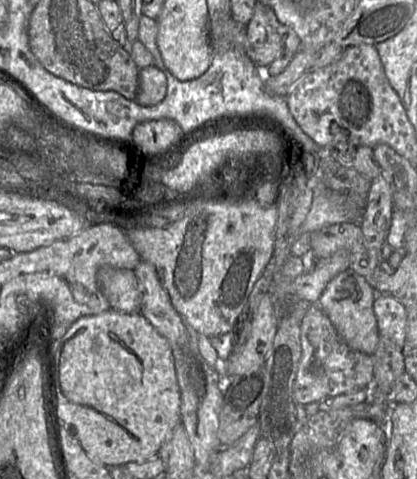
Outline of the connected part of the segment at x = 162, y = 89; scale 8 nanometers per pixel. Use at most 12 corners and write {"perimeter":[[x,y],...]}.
{"perimeter":[[156,66],[139,70],[135,101],[160,103],[167,80]]}

